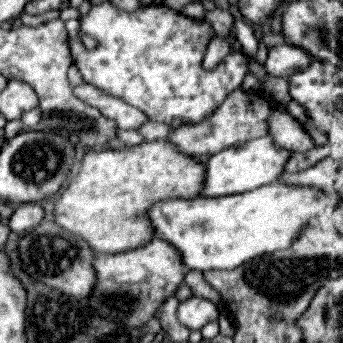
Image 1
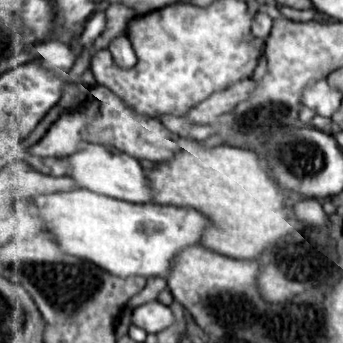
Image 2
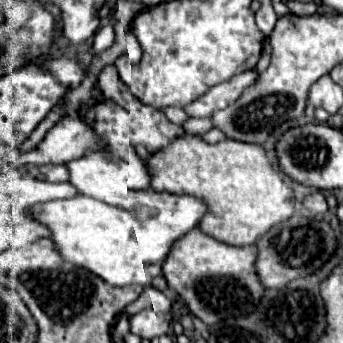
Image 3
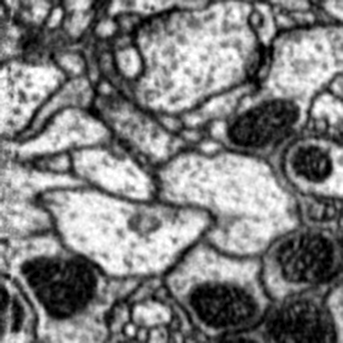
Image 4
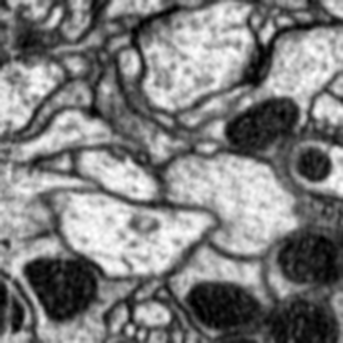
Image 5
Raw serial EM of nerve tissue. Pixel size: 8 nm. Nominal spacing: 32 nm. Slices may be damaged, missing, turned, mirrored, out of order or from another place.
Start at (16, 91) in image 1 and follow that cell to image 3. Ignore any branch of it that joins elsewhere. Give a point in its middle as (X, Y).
(325, 94)

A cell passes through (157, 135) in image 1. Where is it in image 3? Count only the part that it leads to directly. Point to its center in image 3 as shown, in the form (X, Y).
(176, 115)

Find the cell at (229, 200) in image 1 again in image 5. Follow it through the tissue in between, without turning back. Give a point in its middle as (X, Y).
(127, 241)

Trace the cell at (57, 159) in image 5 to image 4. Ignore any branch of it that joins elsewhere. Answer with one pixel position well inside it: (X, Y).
(59, 164)

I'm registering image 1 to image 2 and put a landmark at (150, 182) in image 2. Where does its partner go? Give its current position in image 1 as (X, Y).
(198, 178)

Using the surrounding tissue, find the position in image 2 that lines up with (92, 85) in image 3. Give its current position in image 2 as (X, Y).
(85, 70)

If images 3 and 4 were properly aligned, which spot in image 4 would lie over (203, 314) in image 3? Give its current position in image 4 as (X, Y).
(204, 325)

